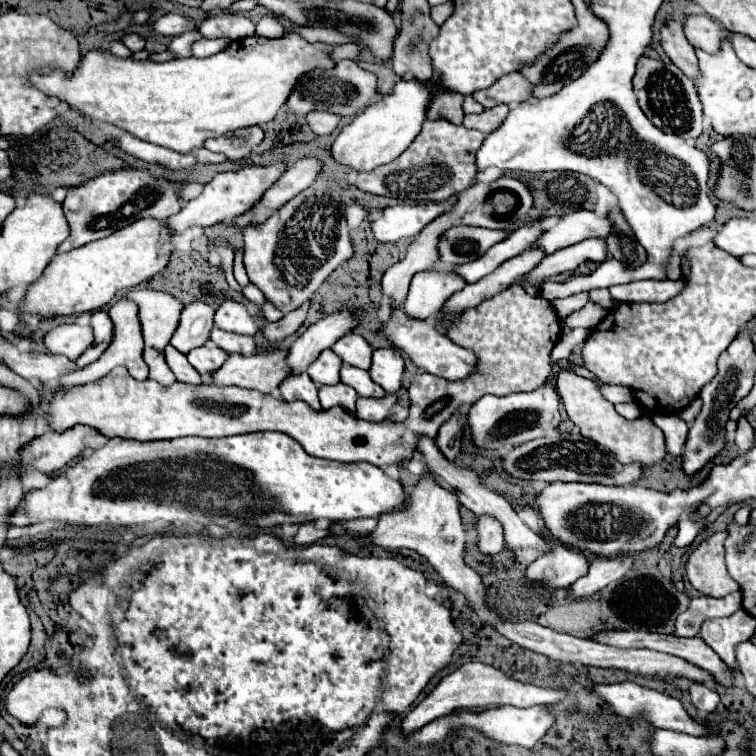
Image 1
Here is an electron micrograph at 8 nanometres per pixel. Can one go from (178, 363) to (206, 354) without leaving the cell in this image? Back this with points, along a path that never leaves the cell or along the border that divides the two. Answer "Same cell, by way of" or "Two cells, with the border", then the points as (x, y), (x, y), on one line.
Two cells, with the border (186, 354), (189, 363), (193, 365), (194, 370), (197, 370), (202, 375), (203, 379)

